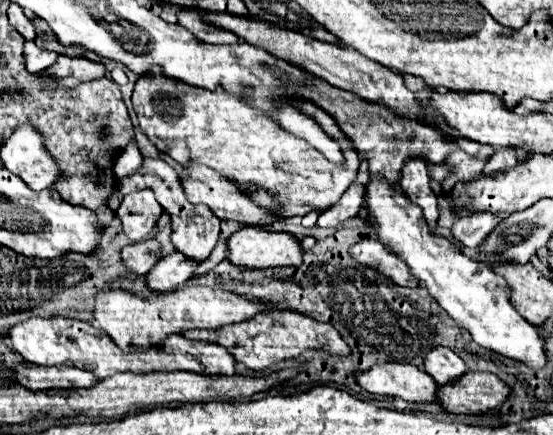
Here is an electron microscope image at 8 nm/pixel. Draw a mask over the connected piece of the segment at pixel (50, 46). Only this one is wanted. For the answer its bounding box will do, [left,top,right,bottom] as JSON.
[32,16,86,56]

